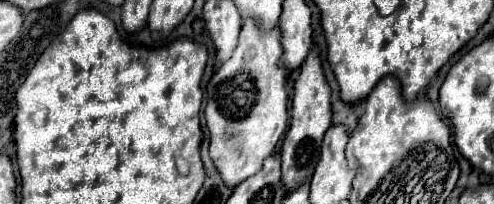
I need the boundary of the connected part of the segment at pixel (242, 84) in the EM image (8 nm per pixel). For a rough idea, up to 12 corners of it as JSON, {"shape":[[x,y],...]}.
{"shape":[[245,20],[207,84],[209,156],[229,188],[287,130],[279,28]]}

